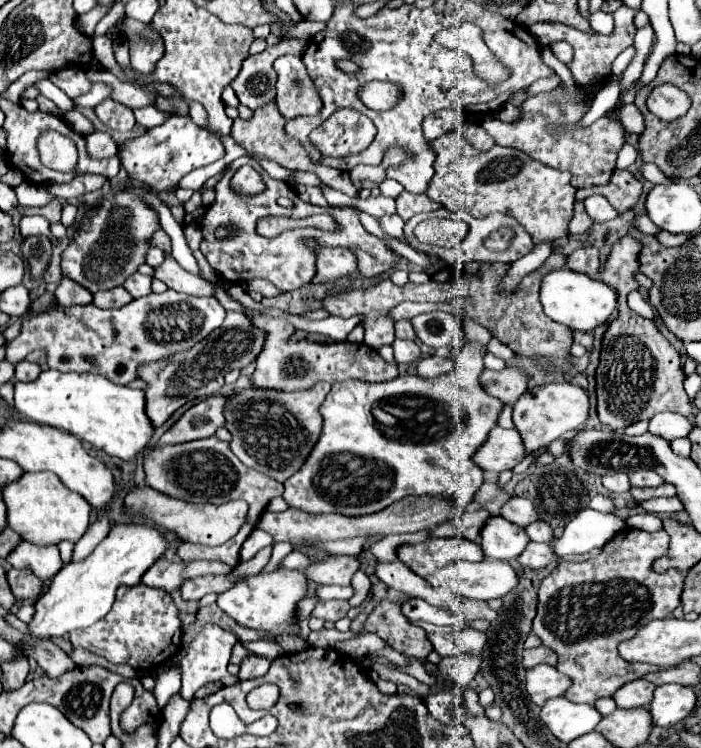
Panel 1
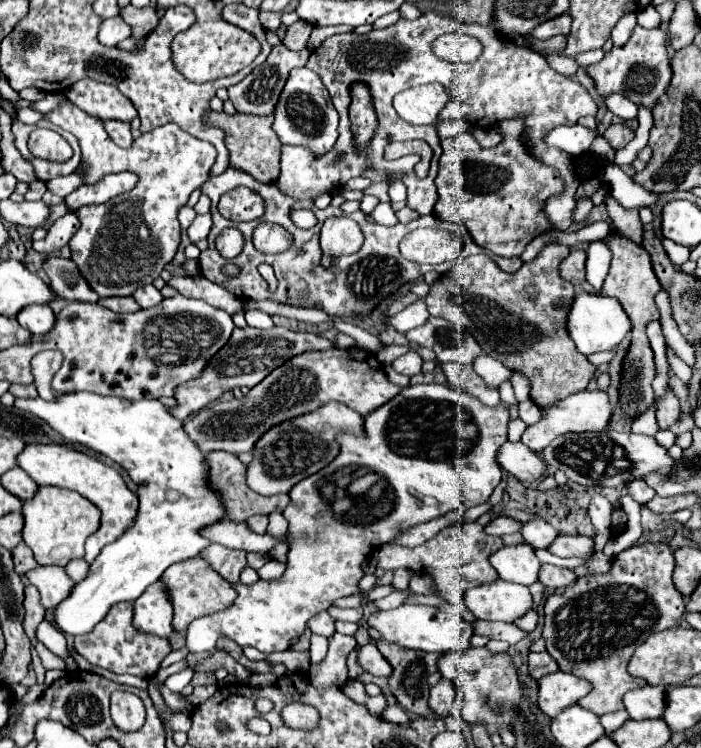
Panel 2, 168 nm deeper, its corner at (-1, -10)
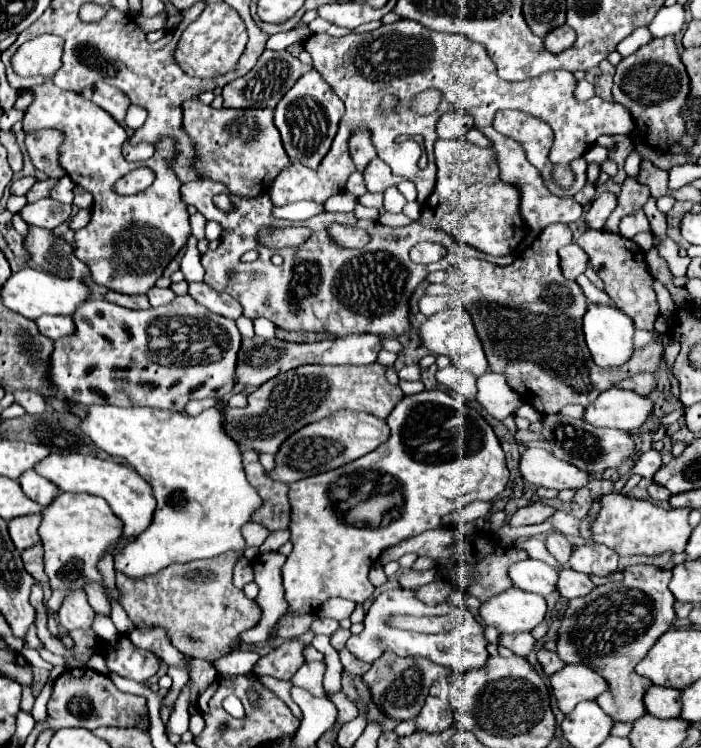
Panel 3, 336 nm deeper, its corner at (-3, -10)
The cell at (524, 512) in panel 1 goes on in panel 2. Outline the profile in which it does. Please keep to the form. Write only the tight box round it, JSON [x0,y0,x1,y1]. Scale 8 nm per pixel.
[520,517,558,549]

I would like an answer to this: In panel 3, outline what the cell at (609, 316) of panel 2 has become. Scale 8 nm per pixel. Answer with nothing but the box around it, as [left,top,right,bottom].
[584,305,634,367]

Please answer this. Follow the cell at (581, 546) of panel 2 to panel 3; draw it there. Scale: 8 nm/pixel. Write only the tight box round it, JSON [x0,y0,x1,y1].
[570,543,618,577]

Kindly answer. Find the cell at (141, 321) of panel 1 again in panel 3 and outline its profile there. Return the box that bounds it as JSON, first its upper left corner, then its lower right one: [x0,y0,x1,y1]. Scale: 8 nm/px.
[50,295,240,411]

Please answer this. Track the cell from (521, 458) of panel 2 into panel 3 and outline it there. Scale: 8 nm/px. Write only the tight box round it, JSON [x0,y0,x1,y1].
[520,447,588,489]

